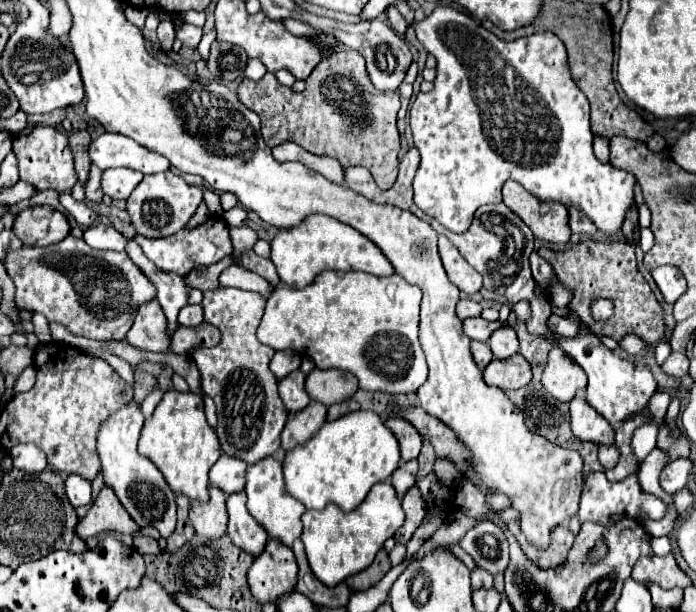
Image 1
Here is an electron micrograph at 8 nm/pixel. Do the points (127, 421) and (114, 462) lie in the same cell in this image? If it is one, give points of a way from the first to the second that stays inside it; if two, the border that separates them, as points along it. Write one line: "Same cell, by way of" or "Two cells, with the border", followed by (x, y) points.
Same cell, by way of (123, 434)

